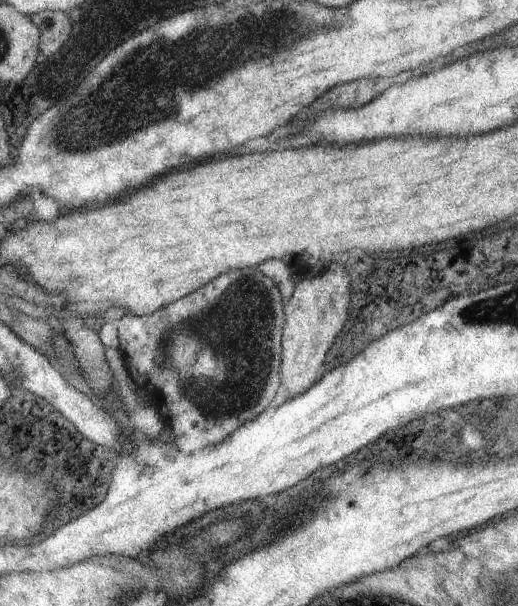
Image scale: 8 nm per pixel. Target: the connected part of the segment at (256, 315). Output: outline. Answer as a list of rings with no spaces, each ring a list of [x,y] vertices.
[[[246,268],[246,270],[226,272],[226,274],[218,276],[218,280],[212,280],[206,286],[200,286],[194,292],[186,294],[180,300],[175,300],[172,304],[168,304],[168,306],[163,306],[160,310],[156,310],[152,314],[138,316],[134,313],[129,313],[114,323],[120,339],[119,351],[123,357],[124,366],[129,373],[129,378],[132,380],[133,386],[142,389],[149,395],[150,400],[155,404],[166,425],[173,430],[176,446],[182,452],[192,454],[196,450],[204,450],[206,446],[216,446],[224,438],[232,436],[236,428],[240,428],[246,422],[252,422],[274,400],[275,394],[278,394],[278,389],[281,385],[281,380],[278,376],[280,376],[280,370],[282,370],[281,338],[284,330],[284,322],[286,322],[284,302],[282,301],[282,295],[280,294],[280,290],[278,290],[278,286],[274,284],[274,280],[268,278],[262,272],[258,272],[256,268]]]

